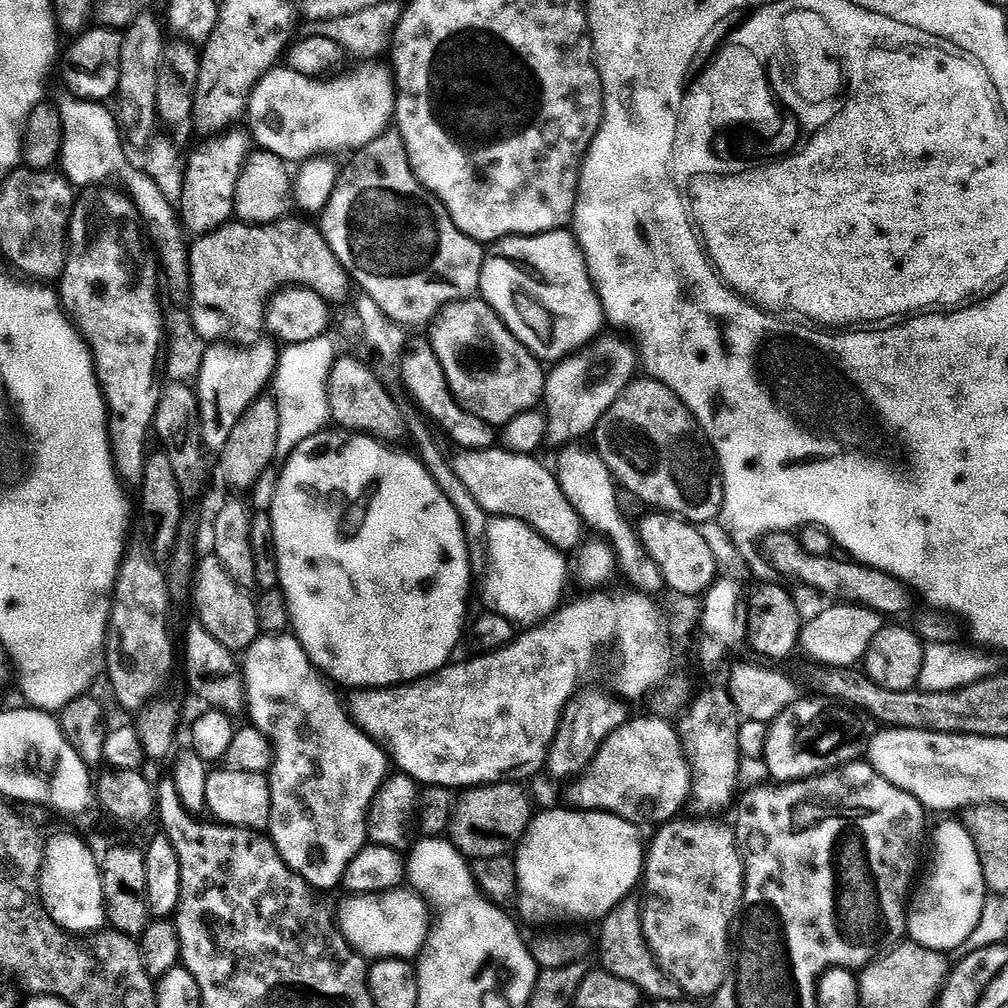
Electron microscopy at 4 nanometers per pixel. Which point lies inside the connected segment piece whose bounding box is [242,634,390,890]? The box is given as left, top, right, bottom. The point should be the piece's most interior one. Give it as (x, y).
(323, 778)

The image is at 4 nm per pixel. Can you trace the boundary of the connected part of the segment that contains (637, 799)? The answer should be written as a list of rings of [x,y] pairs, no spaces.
[[[653,714],[638,715],[628,724],[616,728],[597,751],[594,763],[588,768],[582,782],[593,787],[590,797],[592,806],[598,812],[612,812],[614,815],[633,822],[656,819],[667,822],[677,815],[680,803],[688,792],[688,764],[685,745],[681,743],[679,731],[667,719]]]

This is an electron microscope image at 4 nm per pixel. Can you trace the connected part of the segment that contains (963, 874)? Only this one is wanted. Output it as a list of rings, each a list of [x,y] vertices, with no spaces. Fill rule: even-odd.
[[[952,820],[942,823],[936,832],[934,854],[934,872],[922,894],[922,906],[908,919],[907,935],[915,944],[947,953],[960,950],[978,926],[988,889],[979,853],[966,826]]]

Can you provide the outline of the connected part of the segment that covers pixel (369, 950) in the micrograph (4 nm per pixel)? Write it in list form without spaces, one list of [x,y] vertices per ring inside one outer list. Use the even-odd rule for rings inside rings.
[[[407,887],[388,892],[352,894],[340,904],[339,933],[349,949],[365,958],[416,958],[430,935],[429,907],[423,897]]]

